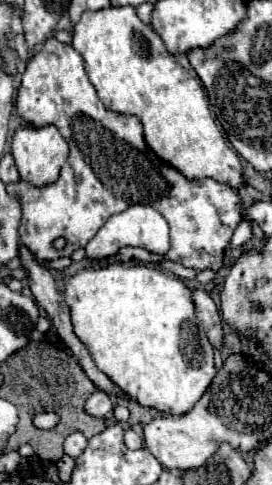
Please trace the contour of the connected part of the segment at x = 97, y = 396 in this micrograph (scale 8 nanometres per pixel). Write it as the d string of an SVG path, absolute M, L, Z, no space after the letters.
M94 391L90 397L88 397L88 401L86 401L86 411L90 413L90 415L94 415L94 417L106 417L110 411L112 411L112 407L114 407L114 403L112 403L112 399L104 393L104 391Z

